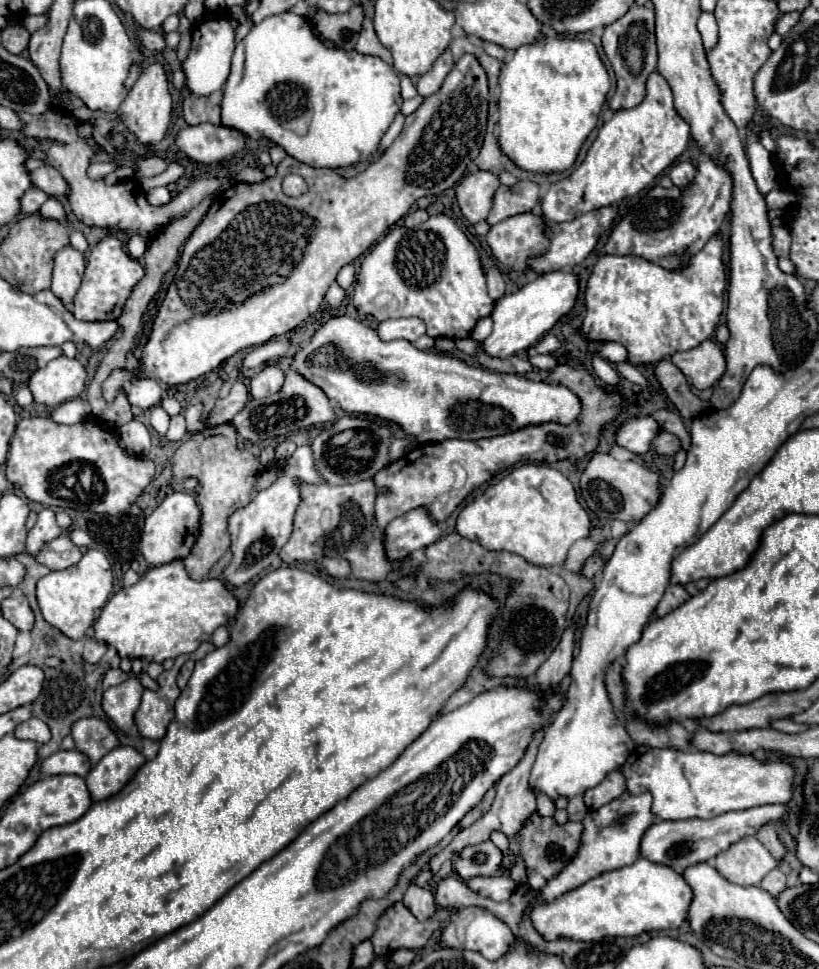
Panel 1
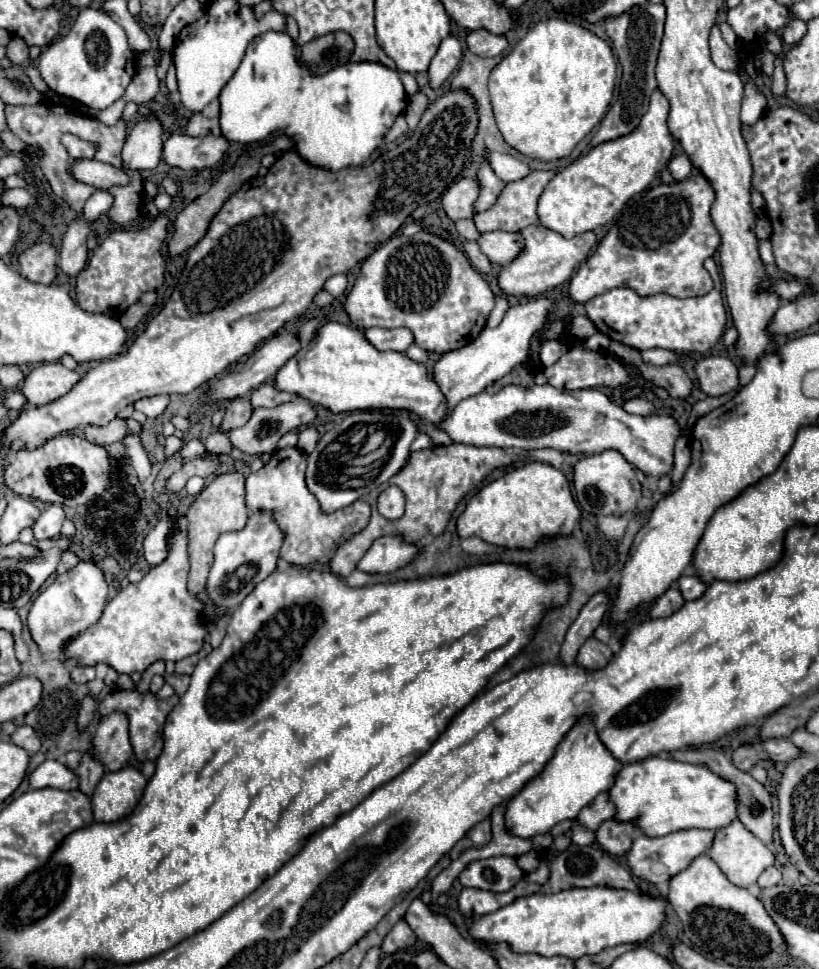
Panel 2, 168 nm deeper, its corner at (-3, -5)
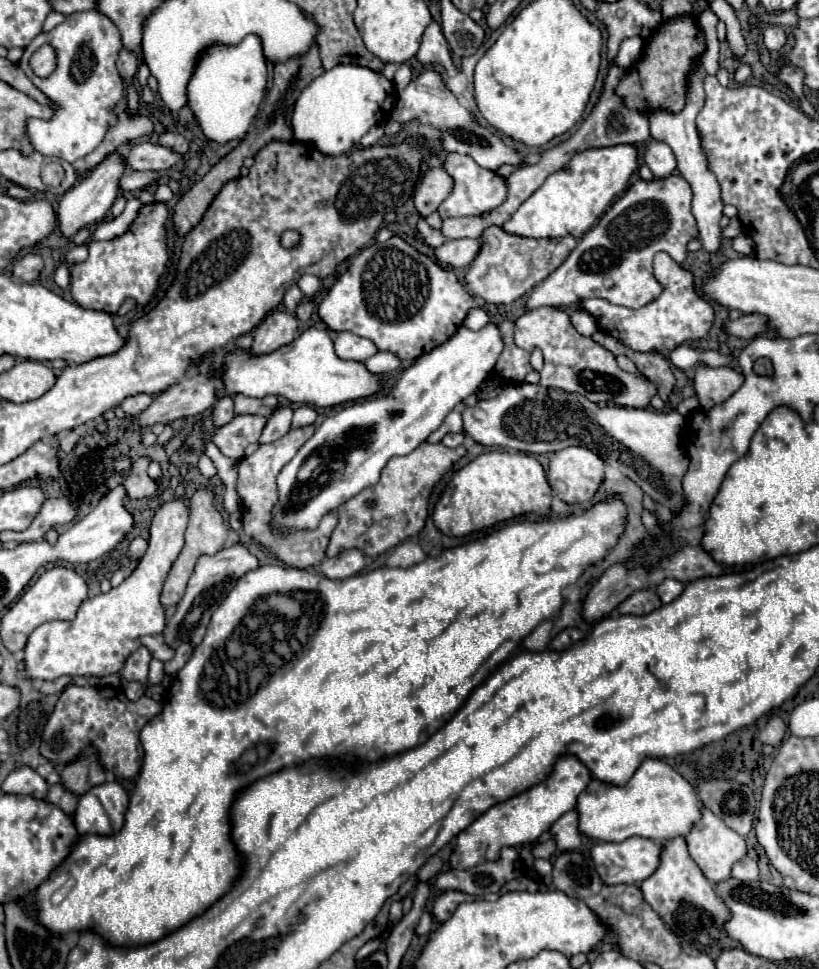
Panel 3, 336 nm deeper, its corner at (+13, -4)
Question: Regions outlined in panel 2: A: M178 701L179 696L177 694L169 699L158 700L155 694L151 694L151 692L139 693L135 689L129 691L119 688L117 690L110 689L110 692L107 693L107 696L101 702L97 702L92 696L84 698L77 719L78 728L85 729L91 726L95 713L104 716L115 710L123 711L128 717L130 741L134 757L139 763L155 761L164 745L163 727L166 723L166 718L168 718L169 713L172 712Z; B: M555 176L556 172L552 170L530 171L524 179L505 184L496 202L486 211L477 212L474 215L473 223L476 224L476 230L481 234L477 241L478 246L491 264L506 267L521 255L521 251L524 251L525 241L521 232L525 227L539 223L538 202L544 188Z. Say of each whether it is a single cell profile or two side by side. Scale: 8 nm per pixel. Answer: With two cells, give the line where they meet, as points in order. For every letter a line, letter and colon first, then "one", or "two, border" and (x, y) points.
A: one
B: two, border (520, 232), (497, 229), (481, 234)

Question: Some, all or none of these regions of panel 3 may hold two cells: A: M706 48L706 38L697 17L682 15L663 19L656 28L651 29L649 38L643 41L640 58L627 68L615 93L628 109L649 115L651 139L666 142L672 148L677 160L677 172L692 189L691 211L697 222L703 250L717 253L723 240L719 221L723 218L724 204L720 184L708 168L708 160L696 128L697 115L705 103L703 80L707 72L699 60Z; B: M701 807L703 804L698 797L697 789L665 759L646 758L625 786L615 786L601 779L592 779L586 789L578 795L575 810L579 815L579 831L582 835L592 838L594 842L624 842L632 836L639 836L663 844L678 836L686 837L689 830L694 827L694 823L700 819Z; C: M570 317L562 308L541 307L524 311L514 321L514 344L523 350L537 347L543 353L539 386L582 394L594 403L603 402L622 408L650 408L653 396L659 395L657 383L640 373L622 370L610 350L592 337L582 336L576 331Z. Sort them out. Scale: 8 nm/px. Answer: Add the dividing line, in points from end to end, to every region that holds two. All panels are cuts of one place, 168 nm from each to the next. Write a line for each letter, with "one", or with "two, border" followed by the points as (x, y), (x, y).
A: two, border (698, 62), (687, 76), (686, 99), (681, 110), (673, 112), (655, 109), (649, 115)
B: one
C: one

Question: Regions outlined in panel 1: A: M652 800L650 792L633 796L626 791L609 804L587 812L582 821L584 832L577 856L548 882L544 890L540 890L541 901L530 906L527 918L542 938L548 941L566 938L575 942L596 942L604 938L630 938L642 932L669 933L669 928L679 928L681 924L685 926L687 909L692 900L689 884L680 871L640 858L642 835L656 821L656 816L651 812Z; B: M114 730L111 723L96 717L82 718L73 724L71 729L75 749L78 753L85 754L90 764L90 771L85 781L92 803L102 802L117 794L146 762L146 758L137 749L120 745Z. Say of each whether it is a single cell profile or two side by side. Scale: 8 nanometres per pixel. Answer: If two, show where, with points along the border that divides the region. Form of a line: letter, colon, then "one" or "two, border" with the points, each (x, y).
A: two, border (639, 858), (627, 865), (598, 873), (549, 901), (541, 901)
B: two, border (119, 745), (111, 749), (90, 768)

